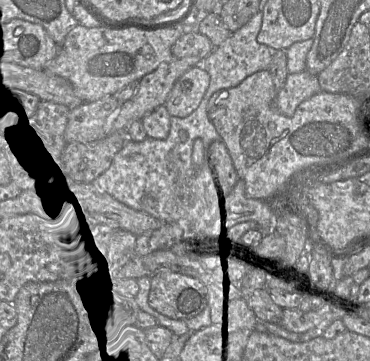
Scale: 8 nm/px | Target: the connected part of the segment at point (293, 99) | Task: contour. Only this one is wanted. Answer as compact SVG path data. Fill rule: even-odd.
M306 69L299 73L288 73L284 86L277 91L276 107L282 114L291 117L301 102L321 91L317 75Z

